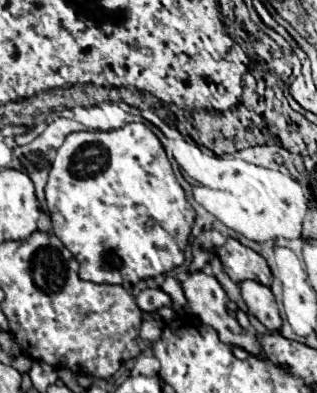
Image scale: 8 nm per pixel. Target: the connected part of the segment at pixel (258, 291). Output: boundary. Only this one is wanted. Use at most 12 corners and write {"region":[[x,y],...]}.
{"region":[[239,284],[249,312],[267,328],[279,330],[281,316],[269,286]]}

